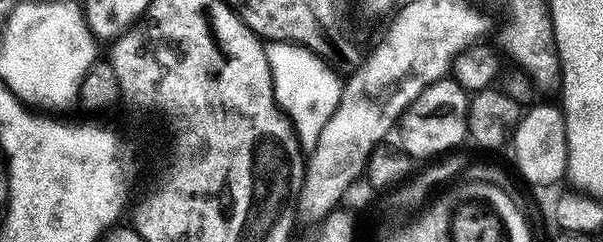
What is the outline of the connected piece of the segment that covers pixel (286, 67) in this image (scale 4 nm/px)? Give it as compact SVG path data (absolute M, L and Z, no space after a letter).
M270 40L265 44L265 53L267 66L271 66L274 102L288 117L298 145L312 150L323 126L327 126L327 118L331 118L331 114L335 114L335 106L339 106L342 77L337 77L340 75L324 60L298 44Z

